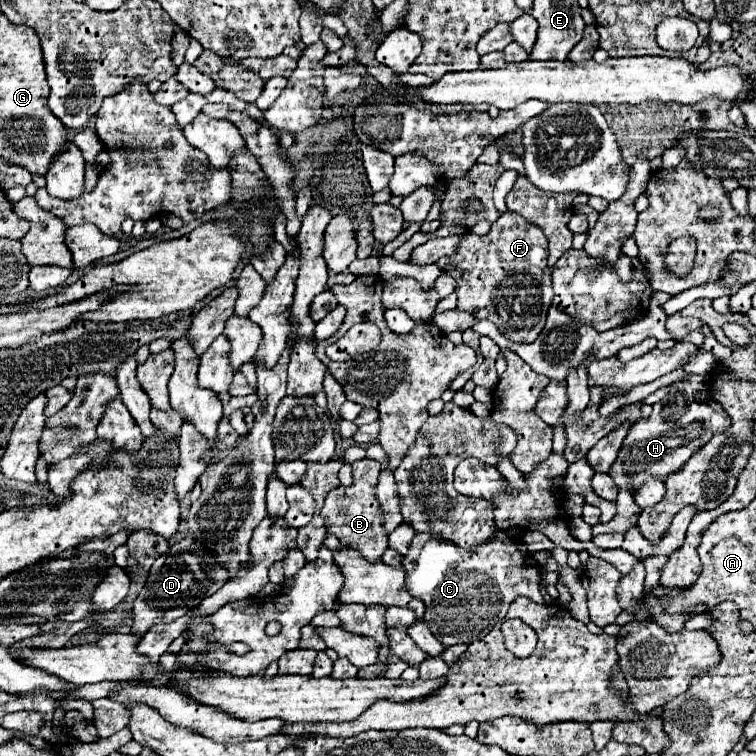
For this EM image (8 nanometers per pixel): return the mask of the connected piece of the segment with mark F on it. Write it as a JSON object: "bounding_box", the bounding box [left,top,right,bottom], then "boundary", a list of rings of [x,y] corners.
{"bounding_box":[435,213,553,343],"boundary":[[[503,213],[487,235],[465,233],[453,257],[435,263],[457,279],[457,309],[487,319],[513,343],[533,343],[545,327],[553,301],[551,271],[547,267],[547,239],[543,231],[517,213]]]}

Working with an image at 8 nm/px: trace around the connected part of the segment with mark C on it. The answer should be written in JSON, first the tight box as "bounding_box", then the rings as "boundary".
{"bounding_box":[403,531,543,645],"boundary":[[[497,531],[497,535],[481,545],[477,551],[465,551],[453,545],[447,539],[433,537],[431,533],[419,533],[413,537],[409,553],[403,557],[403,569],[407,573],[407,589],[411,595],[419,597],[425,603],[423,621],[429,625],[431,633],[445,645],[457,643],[473,643],[483,639],[485,633],[501,619],[505,619],[507,607],[517,597],[525,595],[531,601],[543,603],[539,591],[539,565],[533,559],[533,553],[525,547],[523,541],[509,537],[505,531]]]}

